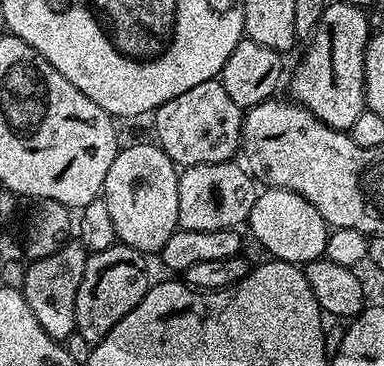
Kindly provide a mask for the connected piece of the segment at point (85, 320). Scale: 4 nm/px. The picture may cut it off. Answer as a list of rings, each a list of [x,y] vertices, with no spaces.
[[[120,242],[103,251],[95,251],[87,258],[84,277],[80,277],[80,289],[76,293],[76,329],[80,337],[84,337],[84,341],[91,345],[100,342],[124,316],[132,313],[136,305],[140,305],[140,301],[152,286],[152,278],[150,279],[149,273],[146,272],[146,263],[147,256],[136,249],[125,247]]]

